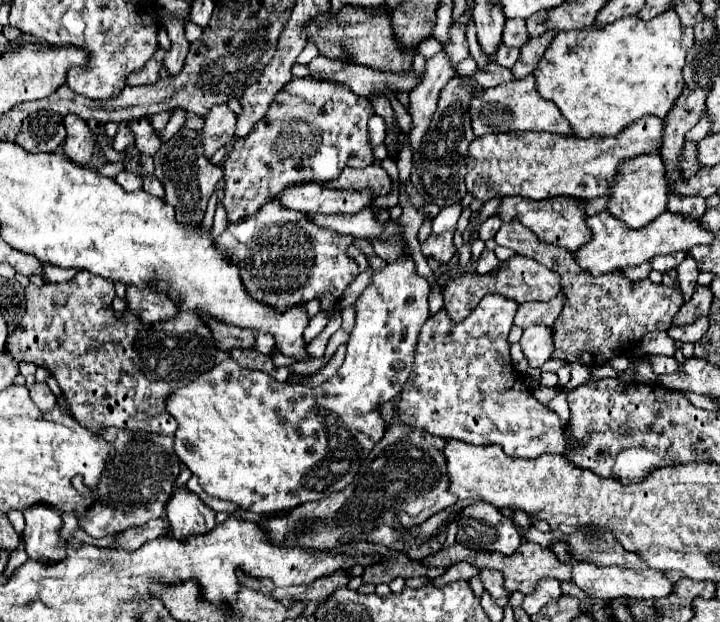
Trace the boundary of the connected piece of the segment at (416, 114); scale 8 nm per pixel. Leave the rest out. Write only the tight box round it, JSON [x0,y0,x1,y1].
[409,52,455,152]

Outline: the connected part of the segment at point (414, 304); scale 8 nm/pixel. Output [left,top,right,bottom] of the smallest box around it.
[167,250,429,514]

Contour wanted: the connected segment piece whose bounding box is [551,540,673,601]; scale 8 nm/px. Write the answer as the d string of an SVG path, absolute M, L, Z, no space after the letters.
M555 540L555 544L551 544L551 550L553 554L571 564L573 566L573 578L571 582L577 584L581 590L584 590L593 596L593 598L603 598L603 600L615 600L619 596L629 596L629 598L663 598L671 592L671 582L663 576L663 572L659 570L645 570L645 572L633 572L633 570L627 570L627 568L621 568L621 566L607 566L607 568L599 568L599 566L593 566L593 564L585 564L585 562L579 562L571 556L571 552L567 552L567 544L563 544L563 540Z

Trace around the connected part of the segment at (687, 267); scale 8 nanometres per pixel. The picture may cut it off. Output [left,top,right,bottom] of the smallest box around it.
[677,254,699,302]

